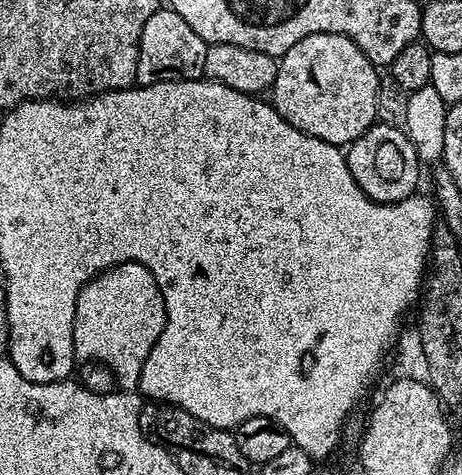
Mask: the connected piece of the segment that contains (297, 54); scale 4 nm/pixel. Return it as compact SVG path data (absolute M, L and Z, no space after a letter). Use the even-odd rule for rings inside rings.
M316 33L296 41L288 53L278 59L278 72L272 88L272 106L304 134L316 137L325 143L349 145L355 143L367 129L374 126L376 113L376 93L380 78L379 68L364 57L364 53L348 37L336 33Z

